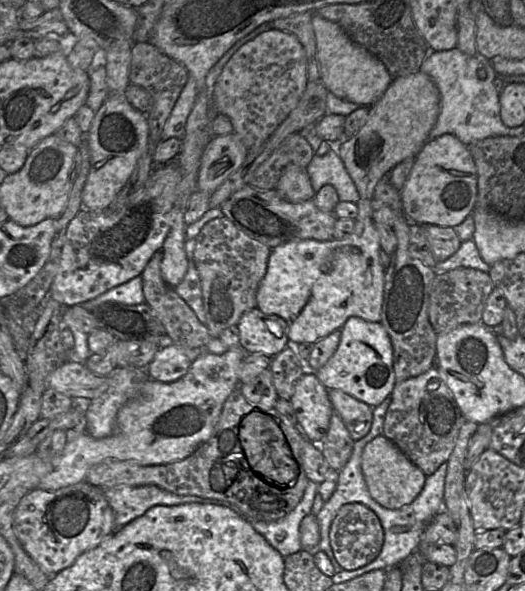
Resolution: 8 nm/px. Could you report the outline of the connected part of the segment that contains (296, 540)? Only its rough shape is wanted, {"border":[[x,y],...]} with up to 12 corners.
{"border":[[317,483],[275,521],[245,519],[283,557],[303,549],[299,526],[311,513]]}

